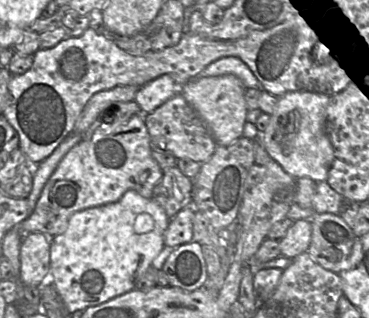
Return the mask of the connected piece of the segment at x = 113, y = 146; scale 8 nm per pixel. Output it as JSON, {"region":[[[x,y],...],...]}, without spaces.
{"region":[[[134,115],[123,126],[101,123],[90,140],[82,140],[63,157],[45,184],[31,215],[17,228],[22,234],[41,232],[50,239],[63,233],[70,216],[77,211],[117,202],[128,190],[138,192],[144,198],[152,198],[154,187],[162,180],[163,170],[152,156],[151,138],[142,115]]]}

